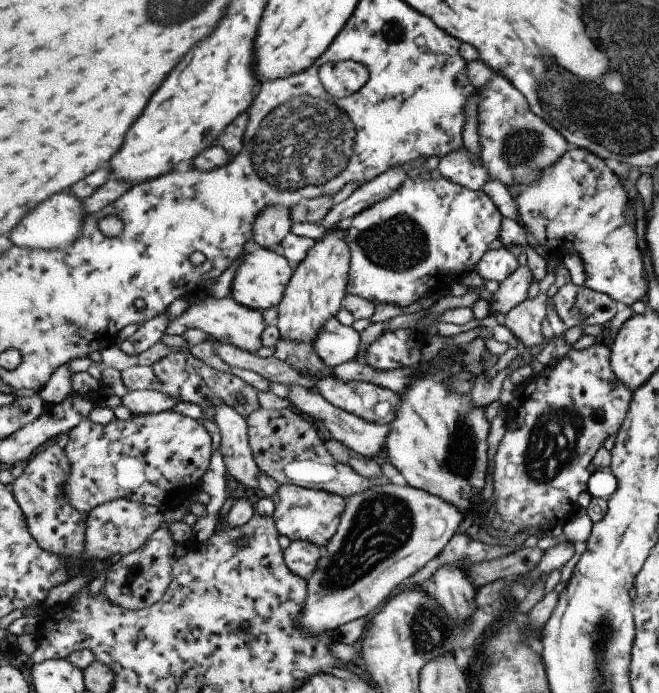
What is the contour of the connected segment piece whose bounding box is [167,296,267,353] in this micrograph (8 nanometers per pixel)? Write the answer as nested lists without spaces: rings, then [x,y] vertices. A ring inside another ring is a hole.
[[[206,296],[201,301],[199,299],[201,300],[200,297],[189,299],[190,308],[182,316],[172,320],[167,334],[184,336],[190,329],[200,329],[217,340],[219,344],[234,345],[251,353],[257,352],[264,346],[262,335],[267,325],[265,325],[265,318],[259,310],[243,306],[242,303],[236,302],[232,296],[223,299]]]

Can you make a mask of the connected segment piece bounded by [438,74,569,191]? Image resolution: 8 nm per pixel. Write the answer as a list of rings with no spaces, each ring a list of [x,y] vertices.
[[[493,74],[490,81],[477,90],[477,96],[481,153],[472,157],[471,152],[463,144],[463,148],[459,151],[454,151],[440,159],[438,169],[443,177],[473,191],[481,191],[492,179],[500,181],[511,189],[516,183],[517,186],[533,185],[542,178],[542,173],[546,169],[551,169],[566,156],[569,143],[565,136],[543,118],[534,114],[527,98],[505,76]]]

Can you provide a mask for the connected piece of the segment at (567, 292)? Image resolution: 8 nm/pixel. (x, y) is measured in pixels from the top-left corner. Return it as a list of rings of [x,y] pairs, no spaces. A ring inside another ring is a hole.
[[[574,283],[563,286],[551,300],[555,311],[568,328],[584,325],[607,326],[619,313],[618,303],[607,294]]]

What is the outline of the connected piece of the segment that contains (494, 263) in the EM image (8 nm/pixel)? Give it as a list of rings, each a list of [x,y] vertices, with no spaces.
[[[501,247],[489,250],[475,270],[485,281],[494,280],[501,284],[515,274],[520,266],[518,257],[513,256],[507,247]]]

